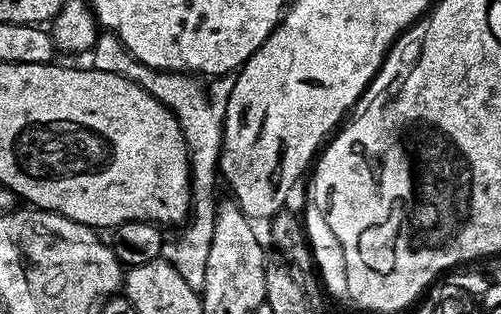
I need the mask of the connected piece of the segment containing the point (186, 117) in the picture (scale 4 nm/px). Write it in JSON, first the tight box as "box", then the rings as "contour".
{"box":[92,32,234,291],"contour":[[[99,32],[92,50],[93,68],[120,75],[136,83],[148,95],[152,95],[165,109],[170,110],[182,127],[186,140],[186,156],[190,159],[190,211],[188,220],[177,230],[174,238],[163,240],[161,258],[176,269],[189,287],[201,291],[204,287],[204,270],[208,267],[208,250],[212,247],[212,227],[216,212],[214,179],[219,178],[218,160],[222,154],[222,128],[226,118],[228,99],[232,95],[234,73],[224,73],[205,89],[197,76],[189,73],[173,73],[167,69],[153,69],[140,63],[124,47],[117,33]]]}

